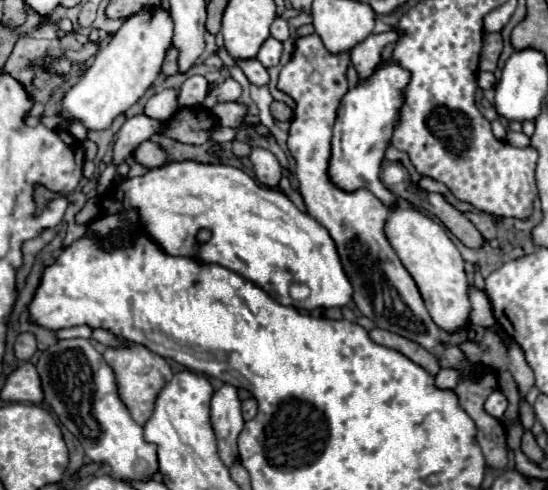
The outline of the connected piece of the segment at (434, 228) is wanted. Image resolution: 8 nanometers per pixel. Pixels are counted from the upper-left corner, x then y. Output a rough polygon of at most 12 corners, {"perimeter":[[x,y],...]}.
{"perimeter":[[396,207],[386,237],[446,333],[472,315],[464,259],[444,227]]}

